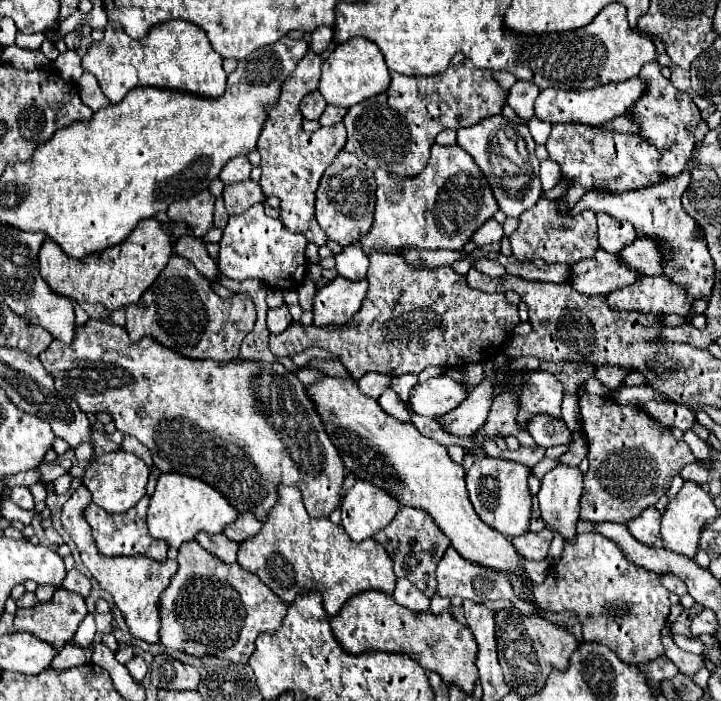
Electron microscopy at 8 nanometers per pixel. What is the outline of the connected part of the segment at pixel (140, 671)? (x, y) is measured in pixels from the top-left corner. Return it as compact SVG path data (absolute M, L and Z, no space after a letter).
M135 655L135 657L127 663L127 669L129 669L131 677L137 679L137 681L143 681L143 677L145 677L145 673L147 673L147 665L145 665L143 657L139 657L139 655Z

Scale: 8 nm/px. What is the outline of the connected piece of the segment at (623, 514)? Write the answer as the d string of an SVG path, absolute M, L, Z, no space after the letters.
M579 389L581 425L589 439L589 471L585 473L585 491L581 497L581 519L589 523L627 523L641 515L647 507L655 505L671 485L671 479L681 473L685 463L699 463L685 441L677 441L671 429L663 427L659 421L649 417L637 405L621 405L613 397L591 395Z

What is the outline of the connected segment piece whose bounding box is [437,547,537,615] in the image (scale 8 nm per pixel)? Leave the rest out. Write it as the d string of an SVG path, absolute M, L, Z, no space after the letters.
M453 547L447 549L441 563L437 565L437 595L441 595L441 597L449 597L449 599L461 597L461 599L469 599L473 603L485 603L487 599L509 599L522 614L537 614L533 605L519 600L516 596L513 597L513 593L513 587L505 575L501 575L499 571L479 567L475 563L467 563L467 559L461 559L461 555L457 555L457 551L453 551Z

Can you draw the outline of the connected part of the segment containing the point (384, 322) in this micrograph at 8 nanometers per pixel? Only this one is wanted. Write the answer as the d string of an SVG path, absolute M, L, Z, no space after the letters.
M375 251L369 255L367 281L369 281L369 289L363 299L363 305L357 311L357 315L349 319L349 323L343 323L341 327L317 327L317 325L301 327L299 323L293 323L281 335L269 337L269 349L275 355L283 355L283 357L291 357L309 347L327 349L339 357L343 367L355 379L361 379L369 371L383 373L389 377L399 377L405 373L419 375L429 365L457 369L469 363L485 363L493 359L503 349L513 329L521 323L517 305L509 303L505 299L505 293L483 293L471 289L465 277L457 275L449 265L415 271L395 251Z

